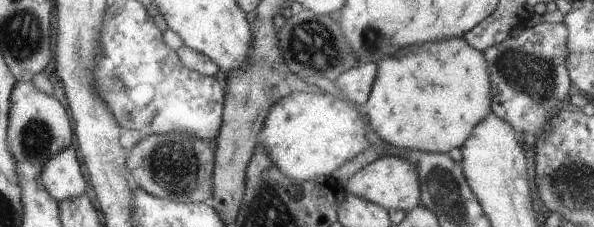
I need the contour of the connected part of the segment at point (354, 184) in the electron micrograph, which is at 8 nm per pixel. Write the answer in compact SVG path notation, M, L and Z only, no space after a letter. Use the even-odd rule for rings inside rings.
M378 154L373 162L367 163L362 169L355 171L355 174L352 174L347 179L347 182L340 190L378 204L385 210L408 211L420 202L420 190L415 165L397 155Z

